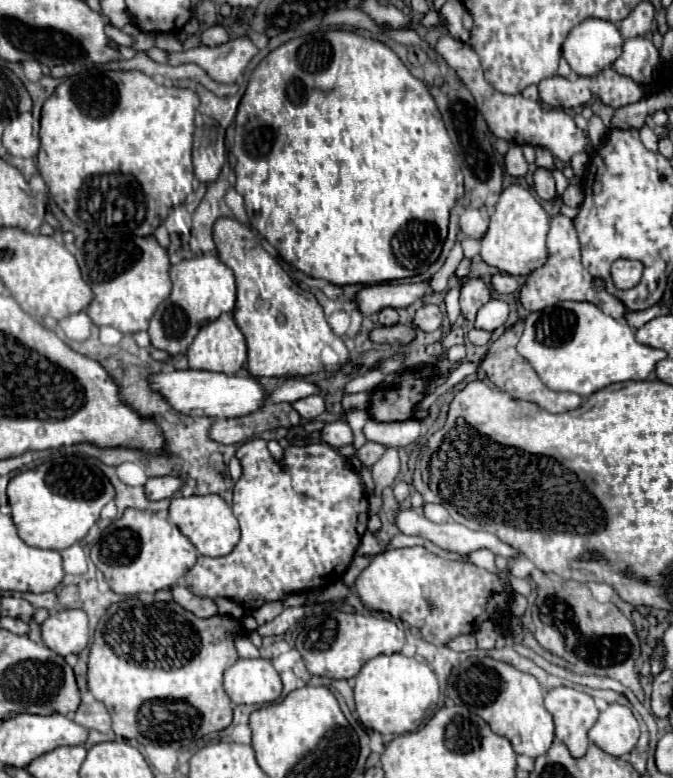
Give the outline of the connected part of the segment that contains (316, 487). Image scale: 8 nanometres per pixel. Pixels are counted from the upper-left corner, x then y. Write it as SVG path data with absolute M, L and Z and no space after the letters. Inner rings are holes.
M263 439L243 443L235 457L243 465L243 475L233 489L233 513L241 525L241 541L225 557L199 557L185 575L185 587L199 597L227 597L247 611L259 609L263 603L279 601L291 593L319 589L343 575L347 561L351 563L363 533L367 531L367 491L361 475L327 443L287 447L285 461L269 457Z

